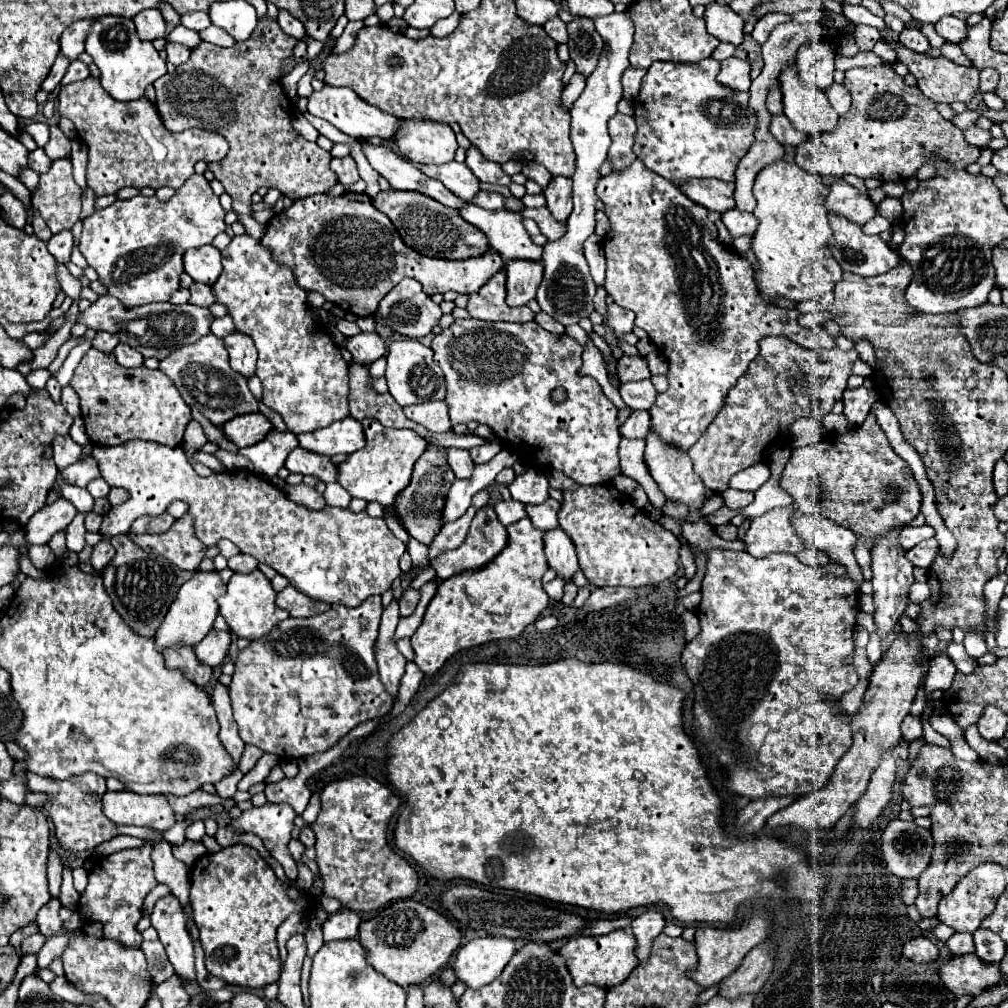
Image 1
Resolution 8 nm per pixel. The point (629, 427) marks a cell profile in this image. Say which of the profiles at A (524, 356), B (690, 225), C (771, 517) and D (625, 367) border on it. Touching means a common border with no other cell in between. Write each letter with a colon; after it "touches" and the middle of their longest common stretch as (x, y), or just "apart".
A: touches (620, 433)
B: touches (649, 420)
C: apart
D: apart

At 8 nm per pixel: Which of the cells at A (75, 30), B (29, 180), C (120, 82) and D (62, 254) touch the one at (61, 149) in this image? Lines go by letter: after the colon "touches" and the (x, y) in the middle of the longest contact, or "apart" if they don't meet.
A: apart
B: apart
C: apart
D: apart

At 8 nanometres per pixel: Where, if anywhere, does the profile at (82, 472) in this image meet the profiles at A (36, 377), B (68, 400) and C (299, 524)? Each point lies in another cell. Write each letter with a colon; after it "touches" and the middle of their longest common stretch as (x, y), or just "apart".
A: apart
B: apart
C: touches (98, 464)

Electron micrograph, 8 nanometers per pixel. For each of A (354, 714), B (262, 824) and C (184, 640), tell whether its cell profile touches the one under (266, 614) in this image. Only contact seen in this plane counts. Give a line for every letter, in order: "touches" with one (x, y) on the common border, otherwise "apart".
A: touches (270, 630)
B: apart
C: touches (218, 598)

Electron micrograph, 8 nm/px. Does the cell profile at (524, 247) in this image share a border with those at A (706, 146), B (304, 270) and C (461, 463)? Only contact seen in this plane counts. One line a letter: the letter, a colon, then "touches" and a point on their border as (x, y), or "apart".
A: apart
B: touches (499, 253)
C: apart

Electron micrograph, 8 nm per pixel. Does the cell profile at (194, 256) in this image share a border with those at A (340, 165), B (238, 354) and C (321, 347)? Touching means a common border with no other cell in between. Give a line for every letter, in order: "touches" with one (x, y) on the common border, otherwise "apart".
A: apart
B: apart
C: touches (222, 268)

